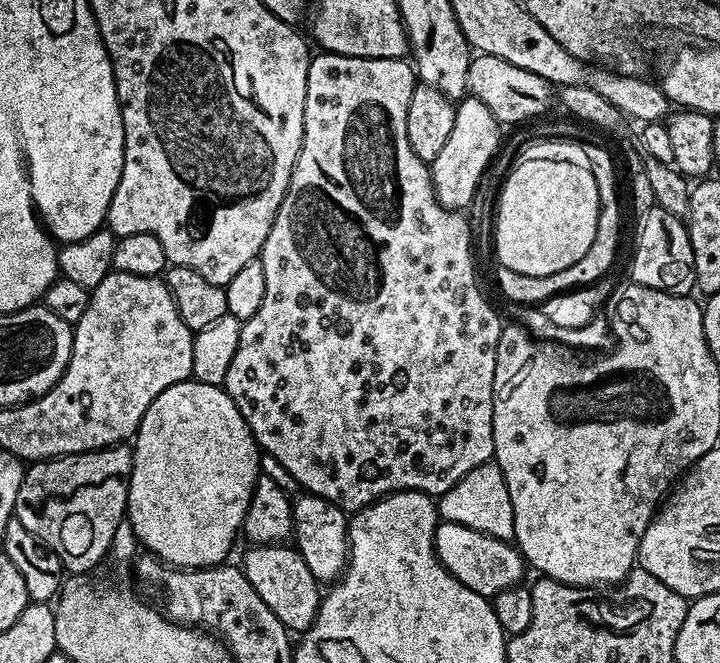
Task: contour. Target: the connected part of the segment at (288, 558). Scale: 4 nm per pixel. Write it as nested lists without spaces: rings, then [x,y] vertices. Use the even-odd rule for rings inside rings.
[[[258,544],[249,547],[249,552],[244,556],[242,571],[244,577],[258,590],[258,598],[274,610],[278,622],[282,622],[289,633],[303,634],[316,620],[322,599],[321,585],[310,574],[302,554],[295,547],[279,544]]]

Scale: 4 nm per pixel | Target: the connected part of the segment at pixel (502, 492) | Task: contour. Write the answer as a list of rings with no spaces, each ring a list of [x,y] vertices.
[[[489,462],[470,470],[450,491],[438,500],[438,516],[441,521],[450,524],[470,526],[487,536],[499,540],[515,541],[514,506],[510,506],[510,490],[506,490],[506,478],[494,462]]]

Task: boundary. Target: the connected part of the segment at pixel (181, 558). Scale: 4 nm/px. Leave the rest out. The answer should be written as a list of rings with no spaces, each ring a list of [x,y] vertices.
[[[189,378],[162,390],[162,394],[158,394],[158,398],[154,398],[154,402],[150,402],[134,437],[134,447],[132,448],[132,473],[128,483],[126,519],[130,522],[139,547],[147,550],[151,555],[157,556],[165,564],[172,565],[173,568],[214,568],[217,564],[225,563],[229,559],[228,555],[232,552],[232,543],[235,542],[236,535],[239,537],[244,527],[246,510],[250,506],[250,498],[256,488],[256,477],[261,475],[261,453],[261,449],[252,436],[247,422],[242,418],[238,406],[234,406],[230,394],[225,392],[221,385],[203,384],[195,378]]]

